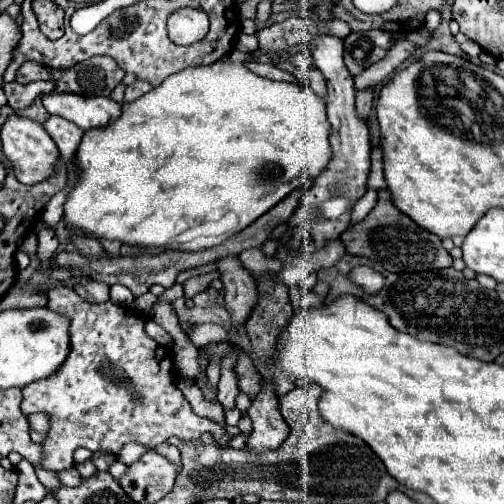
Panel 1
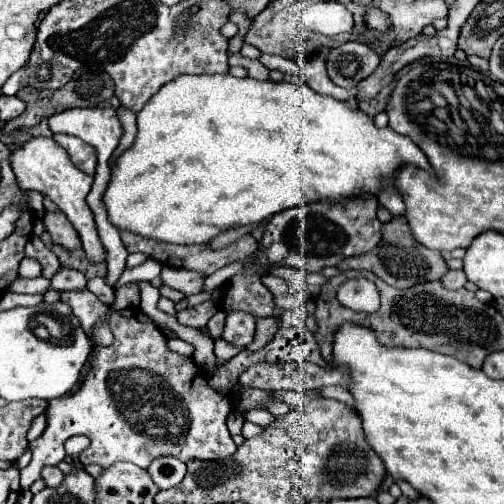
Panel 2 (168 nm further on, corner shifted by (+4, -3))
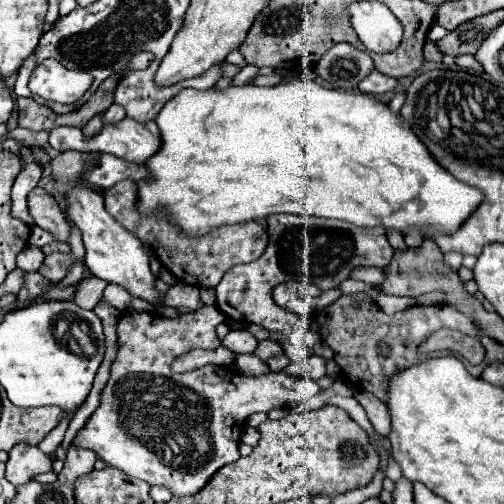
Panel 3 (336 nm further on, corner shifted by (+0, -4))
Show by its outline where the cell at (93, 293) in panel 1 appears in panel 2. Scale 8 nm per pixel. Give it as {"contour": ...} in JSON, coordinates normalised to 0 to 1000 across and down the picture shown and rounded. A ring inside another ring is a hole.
{"contour":[[[119,528],[115,544],[99,556],[99,567],[107,575],[167,575],[171,571],[171,548],[155,536],[143,536],[143,532],[131,532],[131,528]]]}

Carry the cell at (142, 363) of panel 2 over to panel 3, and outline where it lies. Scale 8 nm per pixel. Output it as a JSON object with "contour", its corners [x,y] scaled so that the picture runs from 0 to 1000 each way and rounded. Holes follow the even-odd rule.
{"contour":[[[405,605],[401,613],[389,613],[381,621],[361,621],[349,633],[329,633],[302,617],[254,617],[250,625],[242,625],[234,637],[234,704],[222,716],[218,752],[202,772],[198,804],[151,859],[143,883],[187,895],[210,923],[234,927],[238,935],[282,950],[294,962],[333,962],[345,982],[385,982],[437,927],[476,911],[472,875],[492,823],[508,815],[536,815],[560,804],[560,796],[587,808],[595,796],[607,796],[635,780],[631,760],[567,744],[563,736],[516,744],[508,752],[480,740],[468,740],[468,752],[444,728],[437,728],[433,736],[429,724],[405,724],[401,732],[345,740],[341,720],[377,692],[429,692],[440,685],[429,669],[429,645],[444,637],[448,629],[437,629],[437,613],[429,605]]]}

